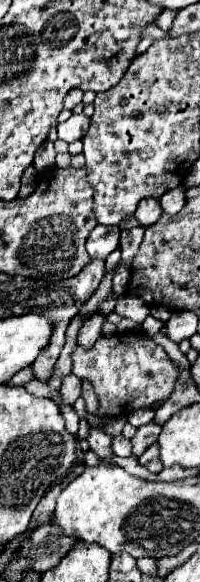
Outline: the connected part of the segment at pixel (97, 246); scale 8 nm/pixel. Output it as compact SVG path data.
M97 224L87 238L87 254L91 258L105 260L117 248L117 244L119 244L119 226Z

